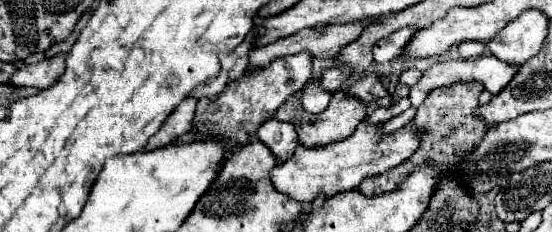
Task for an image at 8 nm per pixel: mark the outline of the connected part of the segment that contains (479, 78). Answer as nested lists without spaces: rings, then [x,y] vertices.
[[[479,56],[475,60],[445,60],[445,62],[437,62],[435,66],[431,66],[429,70],[423,72],[423,78],[411,86],[411,92],[409,92],[409,100],[411,100],[411,106],[419,108],[421,102],[425,100],[425,96],[439,88],[439,86],[451,86],[451,84],[457,84],[457,82],[481,82],[491,94],[499,94],[509,82],[511,78],[517,74],[519,66],[507,66],[507,62],[499,62],[499,58],[495,56]]]

